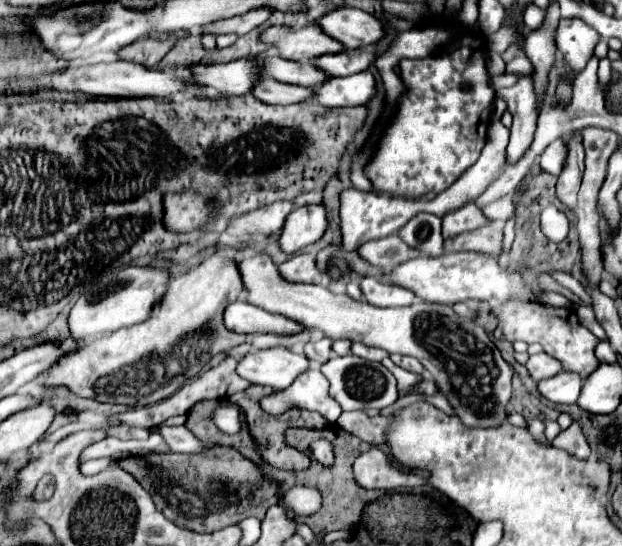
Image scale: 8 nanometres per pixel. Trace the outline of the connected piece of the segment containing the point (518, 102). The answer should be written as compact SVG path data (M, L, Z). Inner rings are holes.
M524 75L514 87L498 89L496 95L508 103L508 111L514 117L514 123L510 127L510 143L506 147L508 163L514 163L532 145L536 131L538 99L534 93L534 81L530 75Z

